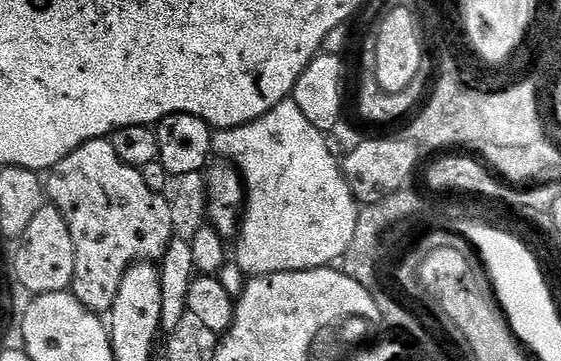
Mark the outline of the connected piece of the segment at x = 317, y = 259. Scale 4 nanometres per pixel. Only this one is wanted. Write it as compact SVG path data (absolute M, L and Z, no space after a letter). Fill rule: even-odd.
M294 99L281 100L268 114L252 122L215 131L213 138L213 151L237 168L246 185L246 207L236 237L236 261L247 277L303 272L341 261L356 234L360 204L349 188L339 157L329 150L327 137L300 114L300 106L296 106Z

